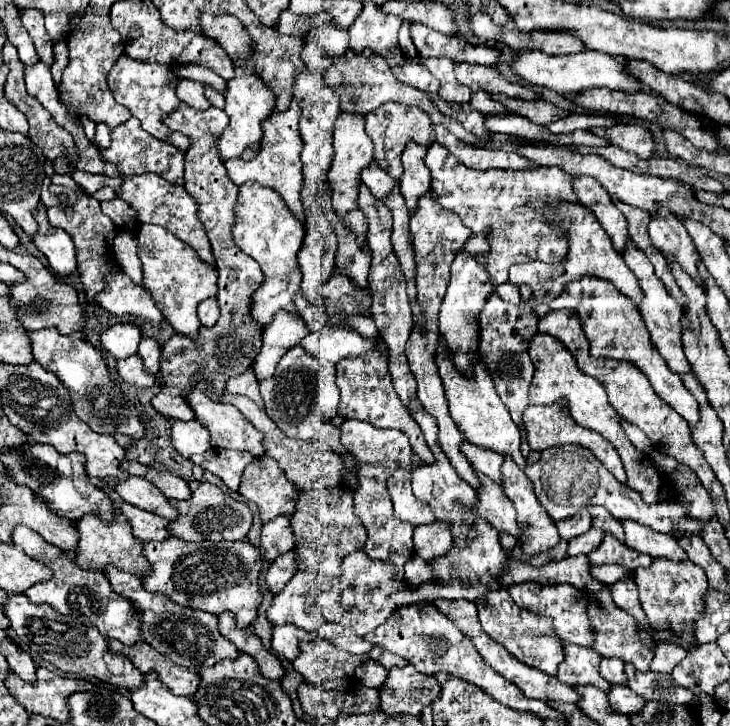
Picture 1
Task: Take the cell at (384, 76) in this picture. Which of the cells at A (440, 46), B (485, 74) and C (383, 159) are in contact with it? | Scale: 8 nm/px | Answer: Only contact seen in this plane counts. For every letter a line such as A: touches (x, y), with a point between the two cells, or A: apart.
A: apart
B: apart
C: touches (400, 103)

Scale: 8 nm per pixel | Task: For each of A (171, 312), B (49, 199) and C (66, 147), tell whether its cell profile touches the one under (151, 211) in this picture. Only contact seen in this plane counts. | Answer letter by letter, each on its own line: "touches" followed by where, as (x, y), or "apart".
A: touches (182, 241)
B: apart
C: apart

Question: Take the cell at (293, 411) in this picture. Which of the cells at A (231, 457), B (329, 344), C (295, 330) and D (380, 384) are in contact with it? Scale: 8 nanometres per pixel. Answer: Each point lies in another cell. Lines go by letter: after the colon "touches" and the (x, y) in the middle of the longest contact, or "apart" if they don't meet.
A: apart
B: touches (314, 356)
C: touches (279, 361)
D: touches (338, 390)

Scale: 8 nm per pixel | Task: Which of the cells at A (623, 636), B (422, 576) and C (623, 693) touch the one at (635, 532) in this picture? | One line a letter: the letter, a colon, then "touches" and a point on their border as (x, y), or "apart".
A: apart
B: apart
C: apart

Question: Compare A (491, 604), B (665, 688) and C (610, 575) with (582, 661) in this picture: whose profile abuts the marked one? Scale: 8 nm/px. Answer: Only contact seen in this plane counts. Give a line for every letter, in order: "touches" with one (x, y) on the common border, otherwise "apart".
A: touches (563, 659)
B: apart
C: apart

